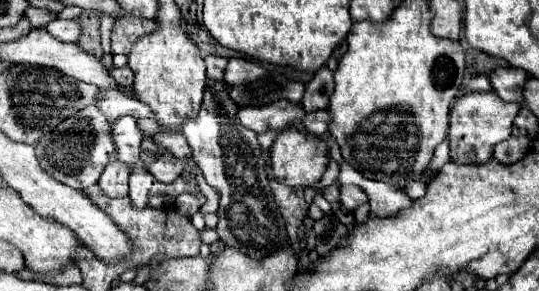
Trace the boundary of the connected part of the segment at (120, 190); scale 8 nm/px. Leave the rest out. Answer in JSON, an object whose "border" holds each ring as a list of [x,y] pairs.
{"border":[[[110,161],[98,181],[100,189],[106,197],[126,197],[128,195],[128,177],[130,169],[126,165],[118,165],[118,161]]]}

